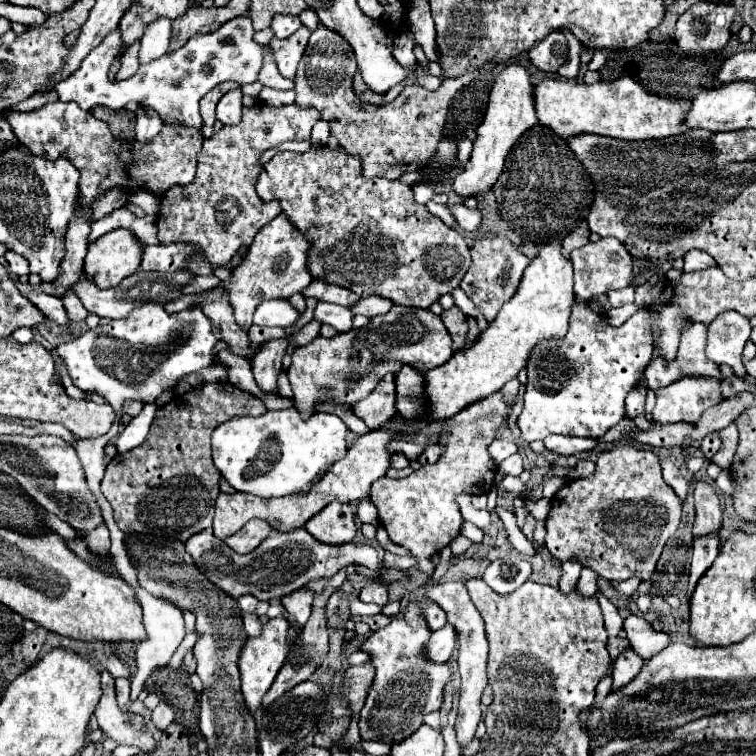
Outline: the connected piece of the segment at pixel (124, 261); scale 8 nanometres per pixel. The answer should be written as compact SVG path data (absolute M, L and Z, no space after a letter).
M115 229L89 245L85 257L85 277L97 287L109 289L121 283L123 277L135 273L141 261L143 245L129 229Z

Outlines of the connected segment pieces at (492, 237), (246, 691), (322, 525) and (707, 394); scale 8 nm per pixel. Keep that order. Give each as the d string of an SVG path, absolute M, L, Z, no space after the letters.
M487 233L481 239L477 239L471 247L471 257L473 263L461 281L461 289L491 323L497 317L503 303L507 303L517 293L517 285L521 283L523 271L529 265L529 257L523 255L507 237L495 233Z
M275 617L275 619L269 619L263 627L263 633L255 639L249 639L245 643L245 649L241 651L241 661L239 661L239 671L241 671L241 691L243 691L243 697L245 697L245 705L247 709L259 709L261 705L261 699L263 695L269 691L269 687L273 685L279 669L283 667L285 663L285 657L287 657L287 629L289 629L289 623L285 617Z
M333 503L321 509L313 519L305 523L305 529L319 541L341 545L349 543L355 537L355 517L349 505Z
M681 377L657 391L653 421L669 425L679 421L697 423L699 417L723 401L721 379L715 377Z

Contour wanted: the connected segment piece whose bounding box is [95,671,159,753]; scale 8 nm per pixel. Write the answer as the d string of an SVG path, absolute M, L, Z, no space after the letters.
M103 671L101 673L103 697L95 709L101 731L113 739L117 745L131 745L143 753L153 753L159 747L159 741L147 731L147 721L141 715L123 711L115 701L115 679Z

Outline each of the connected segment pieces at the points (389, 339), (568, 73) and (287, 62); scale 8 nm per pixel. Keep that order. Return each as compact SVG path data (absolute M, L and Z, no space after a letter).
M393 305L389 313L373 317L361 329L337 333L329 339L317 335L309 345L297 347L291 355L287 375L295 395L295 407L309 417L313 407L323 401L323 387L333 389L333 397L329 401L355 405L375 389L377 381L385 373L397 373L403 365L411 365L427 373L449 361L451 355L451 337L439 315L431 309L401 309L401 305Z
M561 29L560 32L567 39L569 51L566 62L558 69L558 74L567 79L574 79L578 76L580 70L580 54L583 46L568 29Z
M301 25L301 29L297 29L287 39L277 39L277 37L271 39L269 51L271 51L271 55L279 67L279 73L283 77L287 77L287 79L295 77L295 71L297 71L303 51L305 51L305 45L309 41L309 35L311 35L311 29Z

